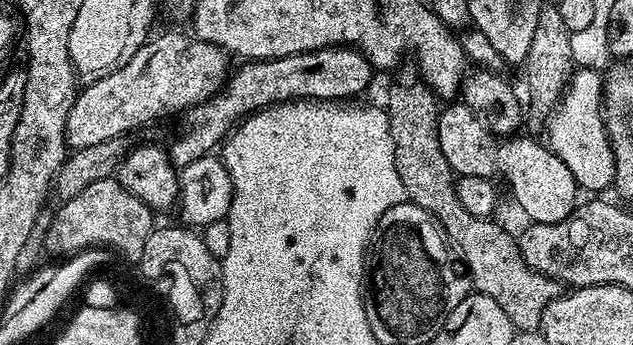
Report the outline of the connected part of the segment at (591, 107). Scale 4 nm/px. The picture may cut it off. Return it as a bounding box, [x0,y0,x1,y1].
[548,68,615,195]

